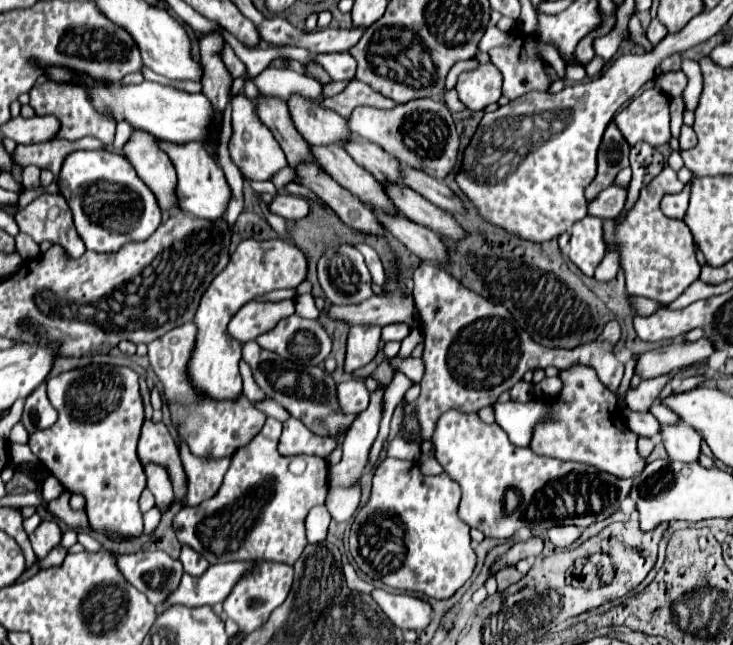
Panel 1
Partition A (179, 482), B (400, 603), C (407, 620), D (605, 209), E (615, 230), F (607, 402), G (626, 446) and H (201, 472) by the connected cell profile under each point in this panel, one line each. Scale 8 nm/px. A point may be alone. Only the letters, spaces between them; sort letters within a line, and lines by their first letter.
A
B C
D
E
F G
H

